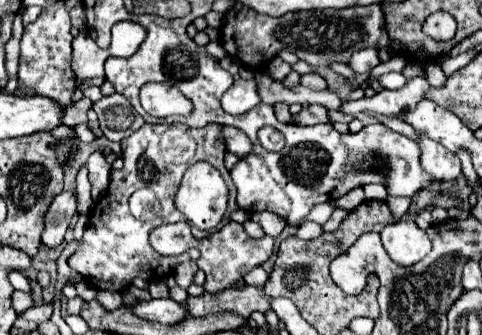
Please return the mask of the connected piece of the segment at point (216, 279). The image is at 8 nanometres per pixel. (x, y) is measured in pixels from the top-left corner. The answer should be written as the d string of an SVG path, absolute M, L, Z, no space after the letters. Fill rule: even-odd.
M232 221L226 223L220 231L208 235L206 239L198 241L198 249L200 249L200 259L198 259L198 267L206 273L206 283L204 289L210 293L216 291L224 291L228 287L232 287L238 279L242 279L252 267L262 265L274 251L274 237L264 235L262 239L250 239L242 227L234 225Z

